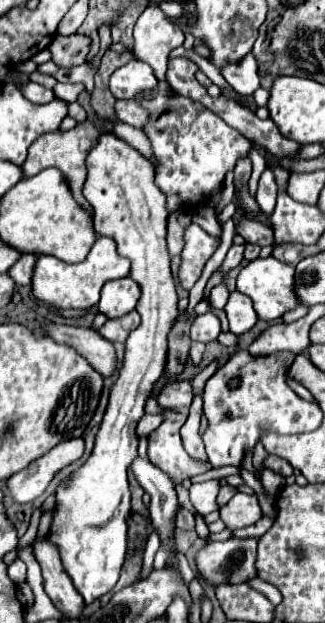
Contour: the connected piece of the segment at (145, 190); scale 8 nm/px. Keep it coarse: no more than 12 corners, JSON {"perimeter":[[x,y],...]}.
{"perimeter":[[105,132],[83,196],[141,288],[93,454],[49,540],[85,604],[113,590],[135,426],[179,310],[155,168]]}

